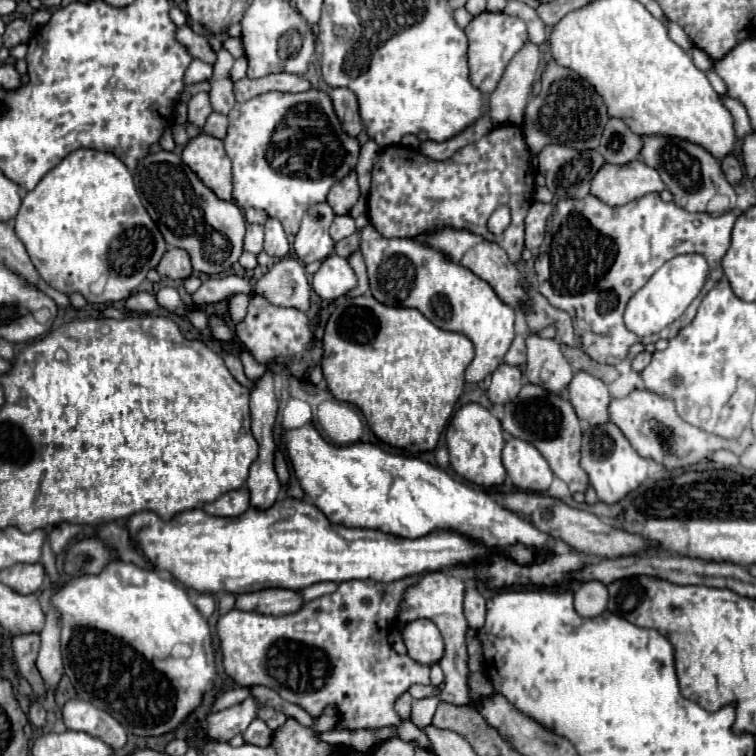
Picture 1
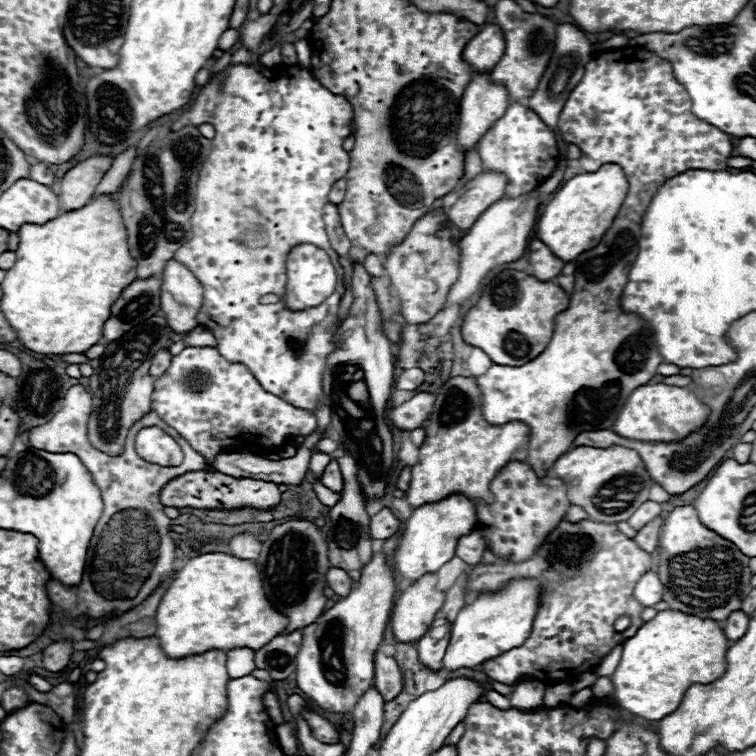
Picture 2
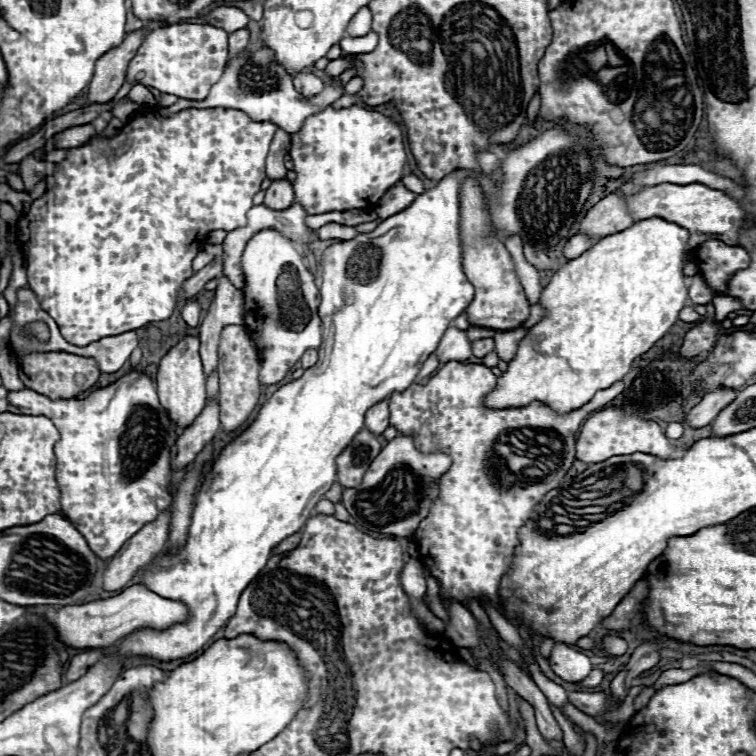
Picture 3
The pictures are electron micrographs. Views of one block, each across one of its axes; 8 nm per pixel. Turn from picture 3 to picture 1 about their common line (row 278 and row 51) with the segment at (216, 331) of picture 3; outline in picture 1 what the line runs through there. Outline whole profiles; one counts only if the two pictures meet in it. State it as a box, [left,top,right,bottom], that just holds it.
[208,50,234,114]

